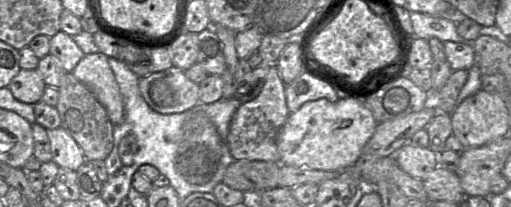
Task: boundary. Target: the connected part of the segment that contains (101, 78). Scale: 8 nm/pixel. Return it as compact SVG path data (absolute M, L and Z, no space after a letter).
M102 52L85 54L71 73L90 88L106 109L113 125L124 122L123 96L105 54Z

